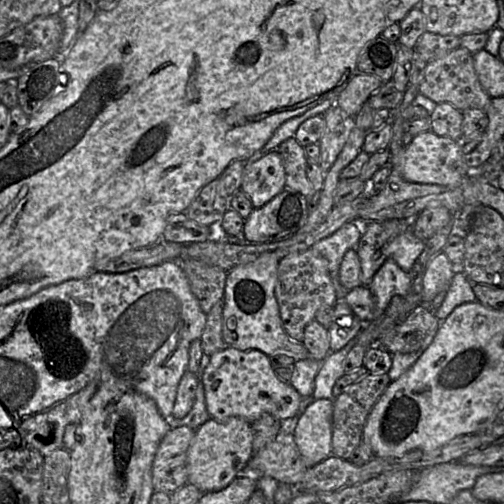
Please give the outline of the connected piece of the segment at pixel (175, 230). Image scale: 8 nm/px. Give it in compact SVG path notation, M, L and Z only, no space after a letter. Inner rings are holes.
M185 213L172 215L163 230L162 240L190 244L209 239L211 228L188 218Z

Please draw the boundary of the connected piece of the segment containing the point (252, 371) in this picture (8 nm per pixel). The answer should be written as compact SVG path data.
M227 346L217 351L210 356L201 380L207 411L210 418L216 420L239 417L253 423L265 413L281 421L292 420L302 400L302 396L290 383L276 375L270 357L257 349L241 351Z

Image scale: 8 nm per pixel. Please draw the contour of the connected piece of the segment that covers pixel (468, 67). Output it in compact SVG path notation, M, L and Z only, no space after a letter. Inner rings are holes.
M459 46L440 58L428 61L418 92L436 104L449 103L461 112L466 109L485 110L491 97L479 82L473 64L473 54Z

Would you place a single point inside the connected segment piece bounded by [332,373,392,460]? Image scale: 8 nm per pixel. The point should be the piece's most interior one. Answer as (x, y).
(351, 408)

